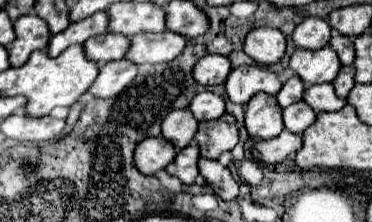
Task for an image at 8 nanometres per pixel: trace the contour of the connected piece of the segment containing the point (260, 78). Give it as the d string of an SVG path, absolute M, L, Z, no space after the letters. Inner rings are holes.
M241 65L233 69L225 81L227 95L233 103L245 105L255 93L277 95L281 89L279 77L263 65Z

